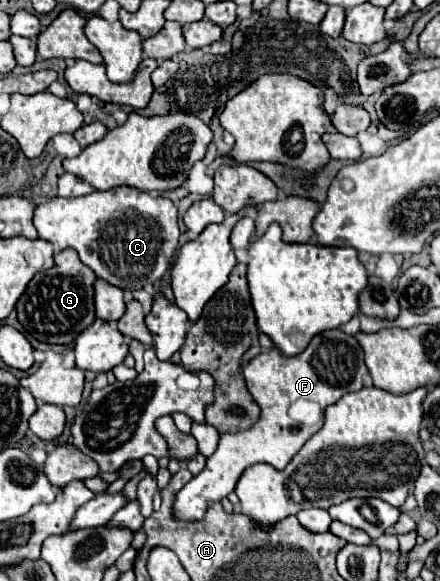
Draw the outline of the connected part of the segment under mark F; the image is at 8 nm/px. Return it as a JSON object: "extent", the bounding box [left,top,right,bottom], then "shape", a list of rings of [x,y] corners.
{"extent":[174,329,364,519],"shape":[[[330,329],[316,335],[310,345],[294,357],[278,355],[276,349],[256,355],[244,367],[246,387],[260,407],[260,419],[244,433],[220,435],[218,449],[206,461],[206,467],[190,483],[186,483],[174,501],[174,515],[178,519],[202,519],[206,503],[228,497],[242,471],[254,463],[266,463],[282,471],[302,445],[322,427],[324,409],[334,405],[342,395],[364,387],[364,353],[352,335],[340,329]]]}

